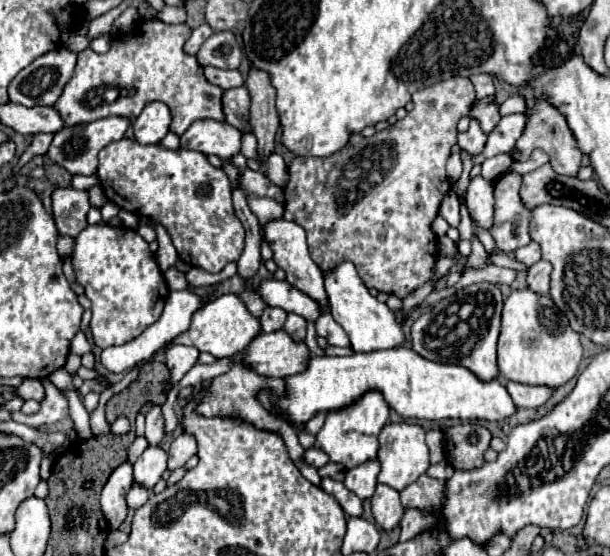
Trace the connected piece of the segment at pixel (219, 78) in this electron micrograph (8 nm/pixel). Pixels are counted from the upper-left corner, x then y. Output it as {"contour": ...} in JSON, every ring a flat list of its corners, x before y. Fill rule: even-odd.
{"contour":[[204,67,204,75,206,75,206,79,208,79,212,85,222,87,224,91,226,91,226,89,232,89,232,87,240,87,240,85,244,85,244,77,240,75,238,69]]}

